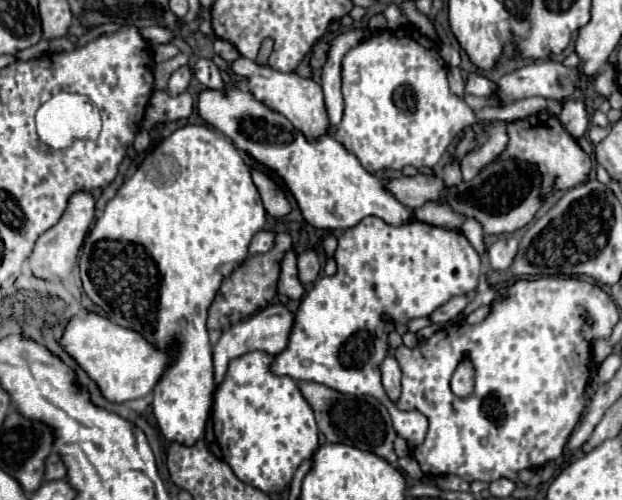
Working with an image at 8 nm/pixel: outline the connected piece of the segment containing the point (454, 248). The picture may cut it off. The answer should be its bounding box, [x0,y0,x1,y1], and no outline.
[272,216,480,446]

